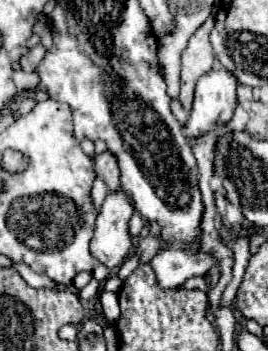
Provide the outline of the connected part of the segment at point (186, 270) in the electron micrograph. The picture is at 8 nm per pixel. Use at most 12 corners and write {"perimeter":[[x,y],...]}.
{"perimeter":[[177,246],[159,250],[151,268],[161,288],[205,276],[213,256]]}

